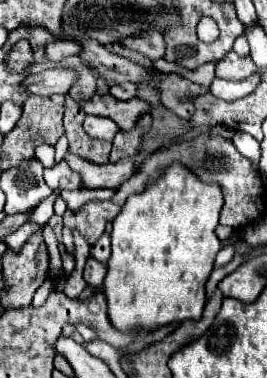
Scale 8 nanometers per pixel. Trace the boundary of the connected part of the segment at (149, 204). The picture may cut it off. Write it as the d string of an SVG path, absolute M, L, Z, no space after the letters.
M173 161L161 177L151 179L141 193L129 195L121 213L113 221L111 231L111 259L105 275L105 295L111 323L121 329L157 329L185 319L201 319L205 305L205 283L213 271L215 255L221 251L215 227L223 207L223 193L219 185L203 183L191 169Z

